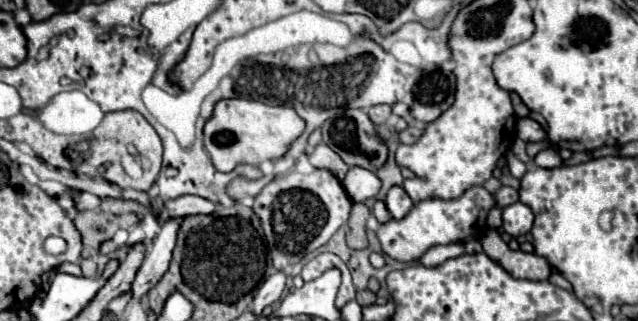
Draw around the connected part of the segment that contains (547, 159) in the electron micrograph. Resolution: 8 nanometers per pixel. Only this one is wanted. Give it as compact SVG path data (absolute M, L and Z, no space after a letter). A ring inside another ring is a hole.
M550 147L550 149L542 149L542 151L534 157L534 163L536 163L538 167L546 167L546 169L552 169L552 167L560 167L560 165L564 165L562 157L558 155L558 151L556 151L554 147Z

